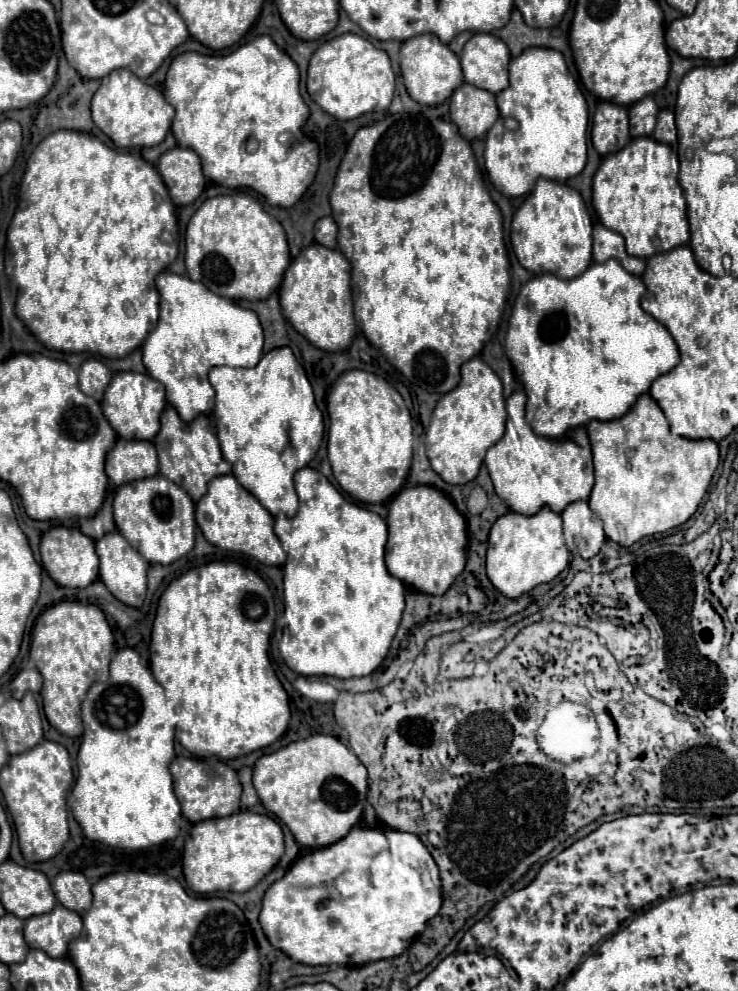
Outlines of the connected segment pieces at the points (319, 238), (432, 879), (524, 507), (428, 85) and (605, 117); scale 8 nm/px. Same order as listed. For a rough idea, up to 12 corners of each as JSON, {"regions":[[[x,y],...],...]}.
{"regions":[[[331,217],[315,223],[315,241],[337,249],[337,225]],[[353,827],[263,895],[303,965],[401,955],[441,907],[413,833]],[[523,390],[485,457],[495,493],[521,515],[589,499],[583,427],[561,443],[525,421]],[[431,33],[401,45],[403,81],[421,105],[463,83],[459,57]],[[599,103],[591,143],[601,157],[629,143],[627,109]]]}

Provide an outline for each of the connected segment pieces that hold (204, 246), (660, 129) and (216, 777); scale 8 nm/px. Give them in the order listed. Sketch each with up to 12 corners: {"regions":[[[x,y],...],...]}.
{"regions":[[[245,191],[207,199],[185,233],[193,281],[267,299],[285,231]],[[663,109],[653,137],[659,143],[675,145],[675,115]],[[177,757],[169,771],[191,823],[239,811],[223,761]]]}

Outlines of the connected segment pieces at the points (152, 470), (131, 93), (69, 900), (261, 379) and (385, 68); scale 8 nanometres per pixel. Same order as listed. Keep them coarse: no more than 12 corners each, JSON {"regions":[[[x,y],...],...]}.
{"regions":[[[123,441],[107,455],[113,485],[157,475],[151,441]],[[115,69],[91,101],[117,147],[159,145],[175,111],[161,91]],[[63,871],[51,889],[65,909],[81,915],[91,907],[83,873]],[[289,347],[215,367],[217,439],[271,513],[297,513],[293,475],[323,415]],[[345,33],[309,61],[307,91],[331,117],[385,111],[385,51]]]}

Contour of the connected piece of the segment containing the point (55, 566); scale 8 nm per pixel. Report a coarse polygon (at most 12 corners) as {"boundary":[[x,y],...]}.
{"boundary":[[77,529],[41,539],[45,571],[61,587],[97,581],[93,539]]}

